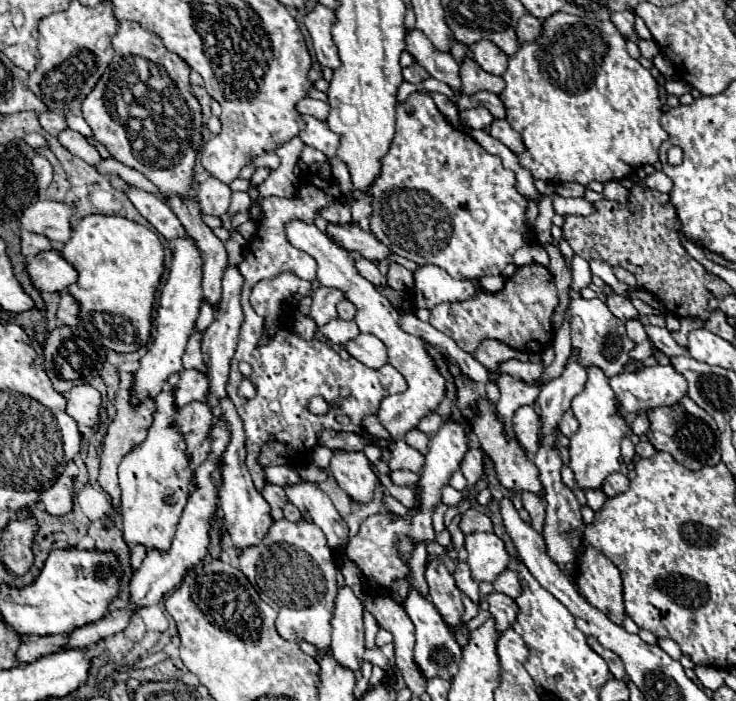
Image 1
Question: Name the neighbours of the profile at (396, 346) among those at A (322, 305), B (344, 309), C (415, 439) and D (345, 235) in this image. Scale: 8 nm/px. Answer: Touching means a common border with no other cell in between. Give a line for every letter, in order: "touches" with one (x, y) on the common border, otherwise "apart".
A: touches (335, 288)
B: touches (353, 306)
C: touches (407, 432)
D: touches (336, 242)

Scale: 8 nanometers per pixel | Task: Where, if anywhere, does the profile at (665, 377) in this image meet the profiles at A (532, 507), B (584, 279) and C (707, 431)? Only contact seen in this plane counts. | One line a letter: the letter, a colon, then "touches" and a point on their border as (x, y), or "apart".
A: apart
B: apart
C: touches (663, 405)

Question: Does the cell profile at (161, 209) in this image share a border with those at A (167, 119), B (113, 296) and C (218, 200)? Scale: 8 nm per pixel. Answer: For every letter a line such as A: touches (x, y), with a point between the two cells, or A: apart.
A: touches (177, 217)
B: touches (156, 232)
C: apart

